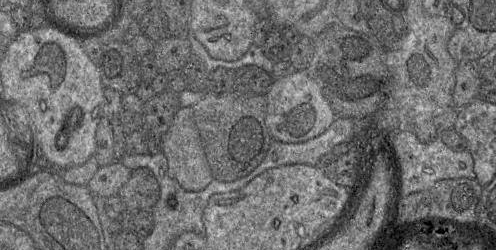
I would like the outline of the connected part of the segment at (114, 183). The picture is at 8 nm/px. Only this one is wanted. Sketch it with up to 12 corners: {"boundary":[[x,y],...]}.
{"boundary":[[121,161],[99,167],[87,187],[94,196],[115,196],[132,170]]}

